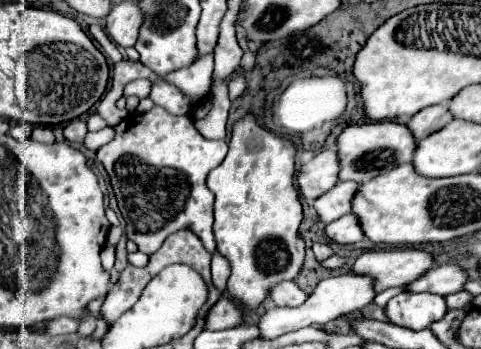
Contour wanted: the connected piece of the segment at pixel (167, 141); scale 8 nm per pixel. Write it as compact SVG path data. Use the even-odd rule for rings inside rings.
M152 107L148 113L142 115L130 115L124 121L120 121L114 129L116 129L116 137L98 149L98 159L102 161L104 169L110 175L110 183L118 199L118 207L126 221L128 239L134 241L142 253L152 255L162 247L164 239L170 233L180 229L190 229L202 239L204 247L212 255L216 251L216 243L212 235L214 193L206 187L206 175L222 163L222 159L228 153L228 143L224 139L212 141L202 137L196 131L190 117L170 115L162 107Z

